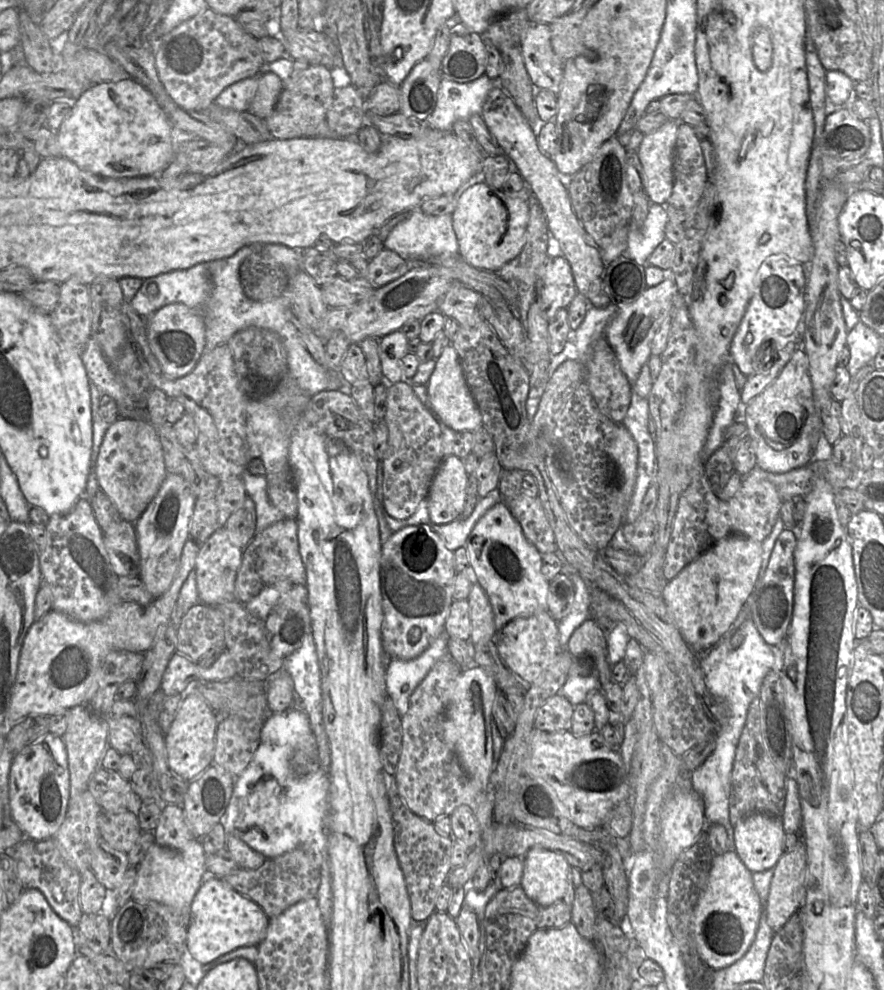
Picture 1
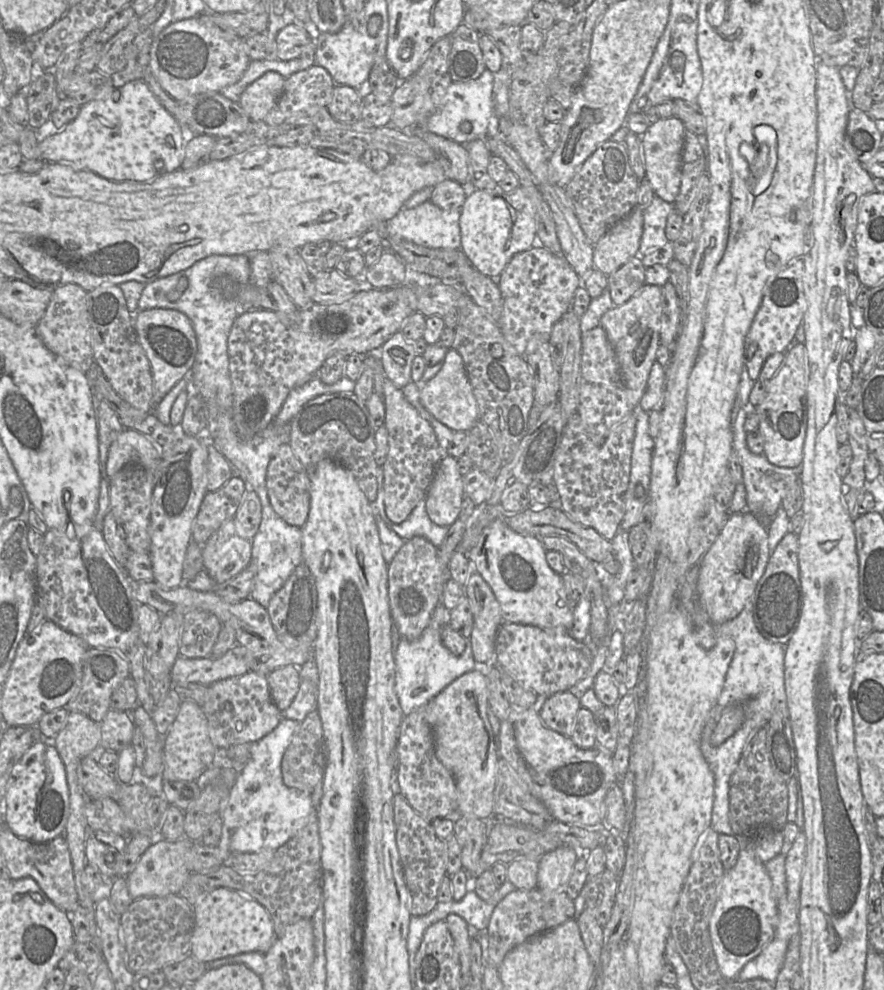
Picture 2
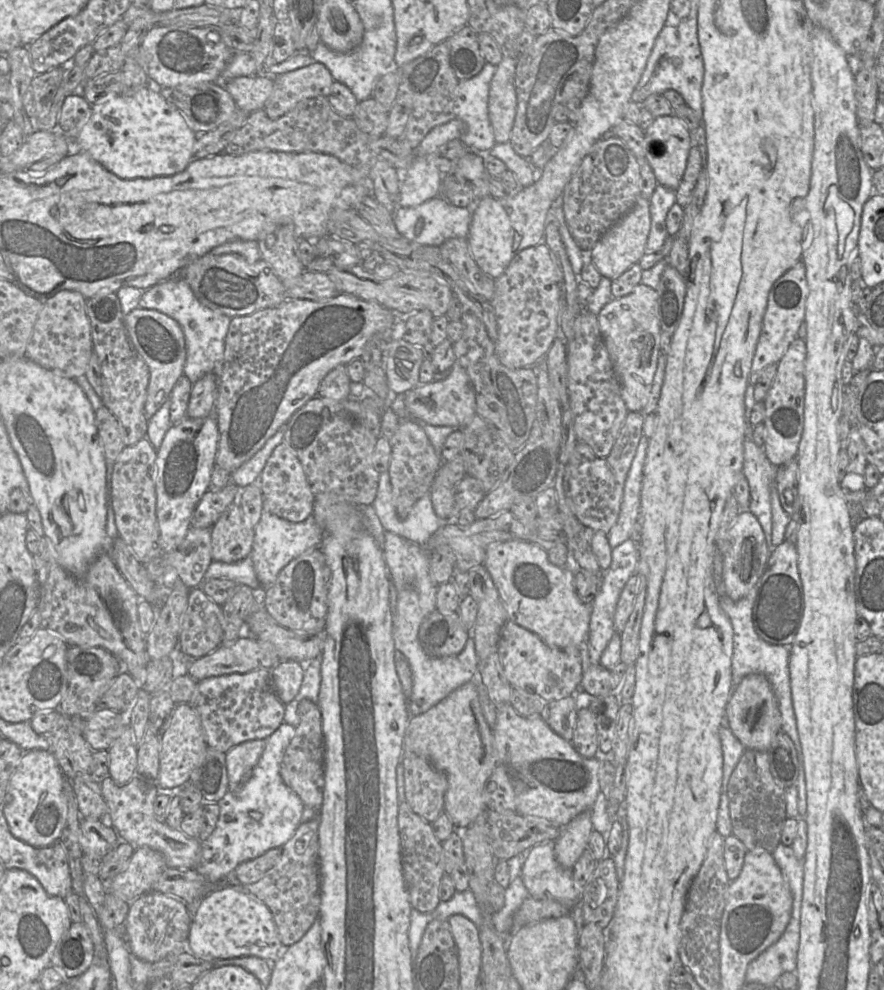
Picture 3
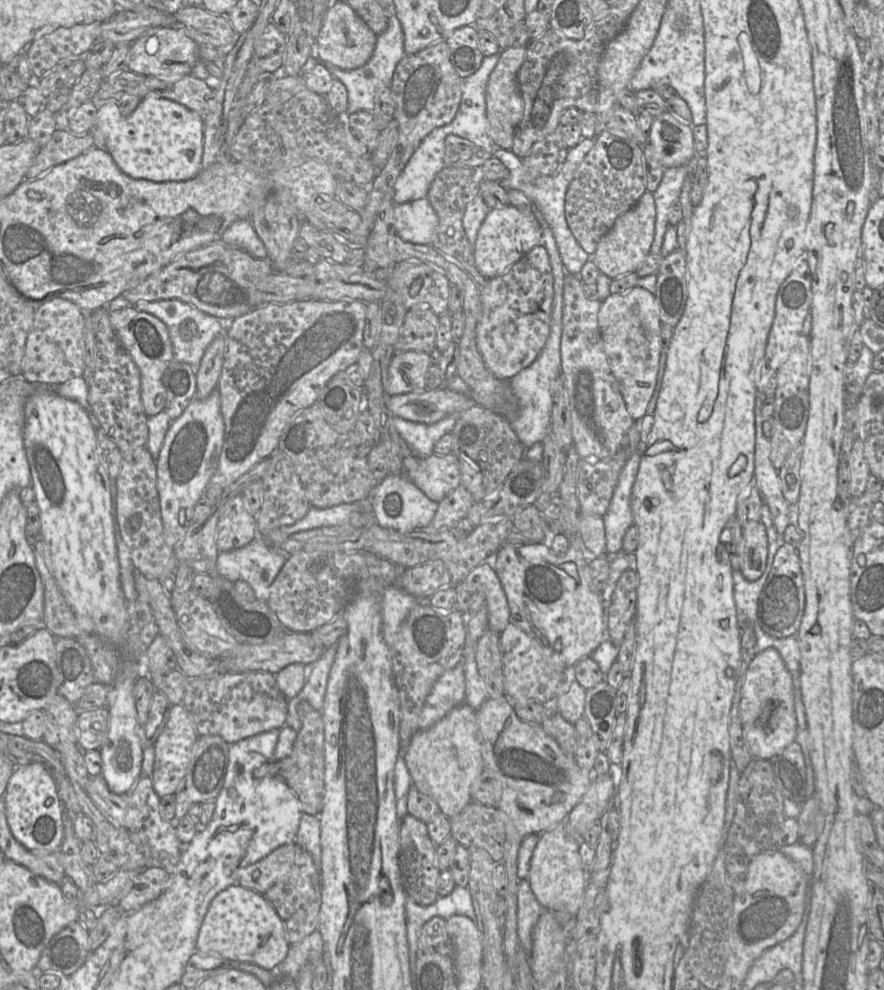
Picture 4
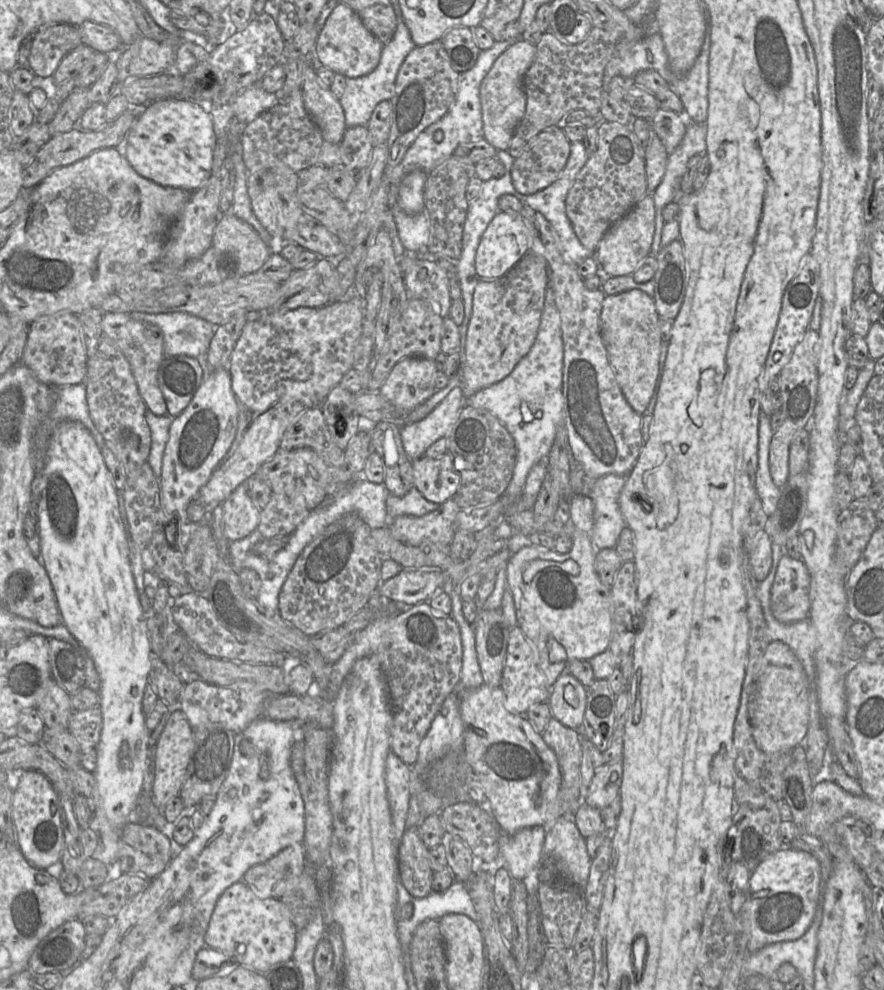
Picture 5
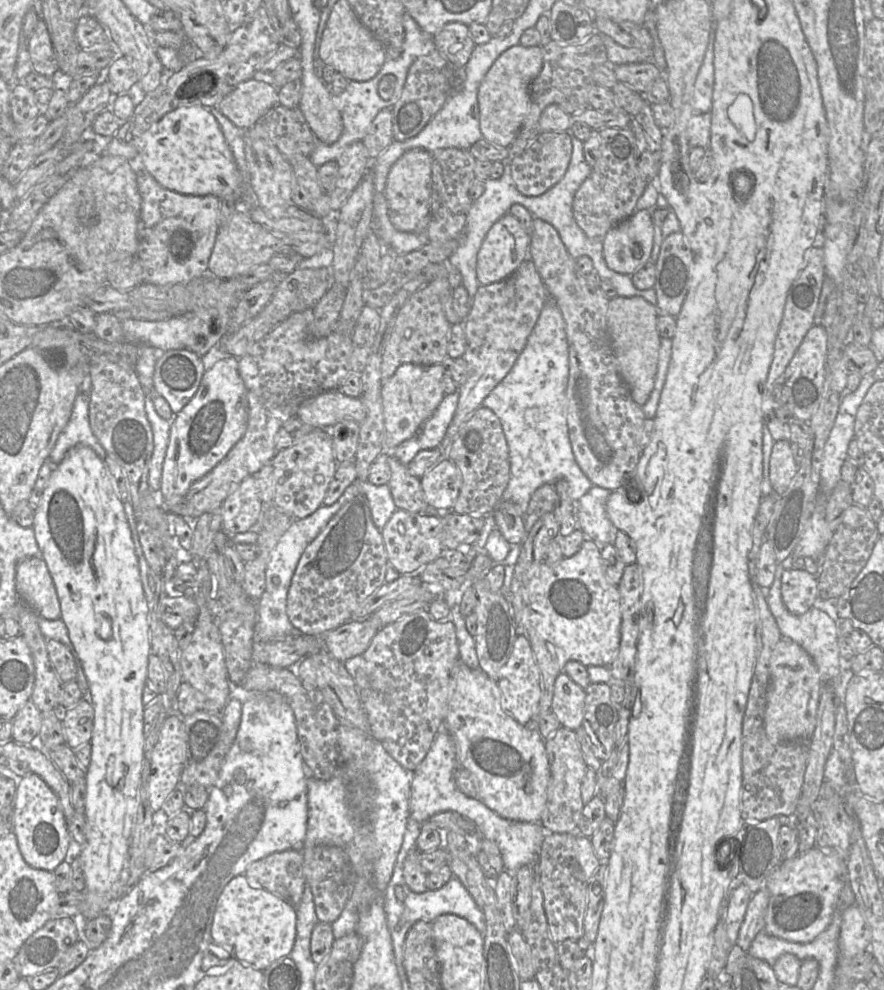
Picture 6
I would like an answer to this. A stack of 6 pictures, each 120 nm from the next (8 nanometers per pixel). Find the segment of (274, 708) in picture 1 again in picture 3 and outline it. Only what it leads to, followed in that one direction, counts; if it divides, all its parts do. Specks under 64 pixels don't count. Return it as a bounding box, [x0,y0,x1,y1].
[270,661,304,704]

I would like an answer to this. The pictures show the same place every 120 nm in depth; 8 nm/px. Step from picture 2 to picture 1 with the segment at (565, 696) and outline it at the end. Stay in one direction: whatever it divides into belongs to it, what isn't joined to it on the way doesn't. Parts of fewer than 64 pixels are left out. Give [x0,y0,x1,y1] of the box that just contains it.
[534,695,574,733]

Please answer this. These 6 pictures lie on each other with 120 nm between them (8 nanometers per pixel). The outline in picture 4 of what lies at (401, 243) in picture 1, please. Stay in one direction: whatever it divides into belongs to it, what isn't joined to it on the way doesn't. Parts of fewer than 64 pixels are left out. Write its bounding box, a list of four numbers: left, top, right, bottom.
[394,197,439,245]

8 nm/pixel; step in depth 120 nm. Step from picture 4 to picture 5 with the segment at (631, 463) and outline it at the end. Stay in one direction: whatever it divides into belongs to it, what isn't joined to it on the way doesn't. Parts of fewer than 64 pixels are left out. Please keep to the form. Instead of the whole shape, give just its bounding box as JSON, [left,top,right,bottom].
[588,474,627,550]

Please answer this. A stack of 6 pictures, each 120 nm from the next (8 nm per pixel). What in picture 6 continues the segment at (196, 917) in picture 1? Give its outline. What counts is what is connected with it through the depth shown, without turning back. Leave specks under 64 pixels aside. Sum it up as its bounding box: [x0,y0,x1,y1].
[211,874,297,971]

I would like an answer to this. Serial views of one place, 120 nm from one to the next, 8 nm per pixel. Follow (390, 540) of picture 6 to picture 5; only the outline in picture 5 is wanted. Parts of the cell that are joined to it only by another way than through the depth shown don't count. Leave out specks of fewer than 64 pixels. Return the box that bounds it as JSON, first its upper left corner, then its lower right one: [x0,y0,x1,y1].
[388,498,460,546]

